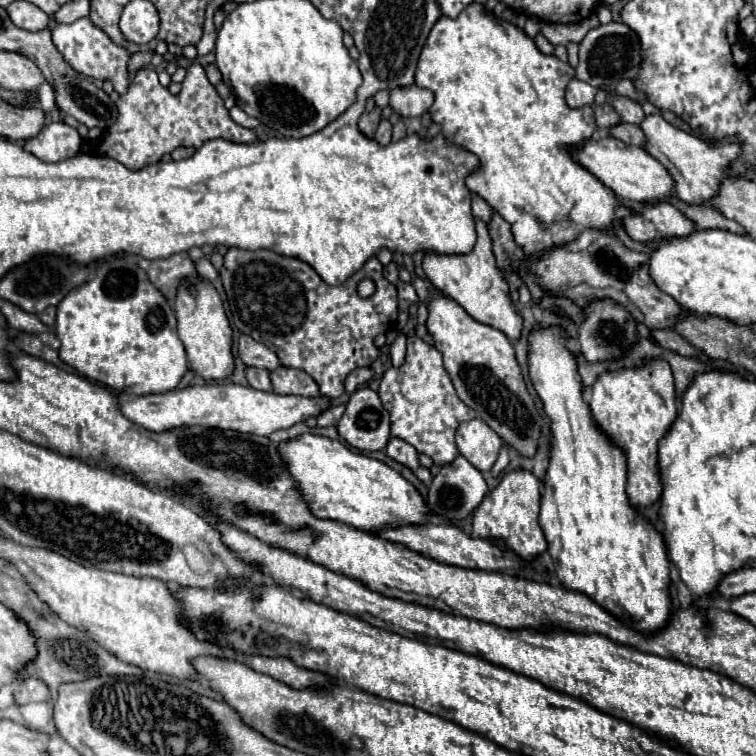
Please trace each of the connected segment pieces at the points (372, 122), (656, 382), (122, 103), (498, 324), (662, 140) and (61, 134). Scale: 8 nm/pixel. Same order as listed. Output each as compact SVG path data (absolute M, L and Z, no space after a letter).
M375 105L373 111L365 111L365 113L361 115L361 119L359 119L359 129L361 129L365 135L373 137L375 131L377 131L379 121L381 121L381 107Z
M651 361L639 369L623 369L603 373L591 391L591 417L597 427L625 451L627 459L627 497L633 509L641 511L661 497L661 481L657 473L657 443L663 439L677 417L675 385L671 369L665 361Z
M199 63L187 67L187 75L181 83L181 93L171 95L167 87L159 83L158 74L151 67L143 67L135 73L125 95L117 99L117 121L99 139L97 151L103 157L111 157L123 163L131 171L139 171L147 165L159 163L165 153L177 147L201 147L211 139L225 139L233 143L253 143L257 135L253 129L245 129L233 123L229 111L223 105L223 97L207 81L205 69Z
M477 219L477 243L469 255L435 255L427 253L423 259L423 271L431 279L431 283L443 291L449 299L457 301L475 321L491 325L503 331L511 341L521 337L523 317L517 305L511 301L509 285L495 263L495 255L491 249L491 237L487 225Z
M649 115L641 123L641 129L647 135L647 153L653 155L675 179L675 193L683 203L689 205L707 205L713 197L717 197L725 169L729 163L733 163L741 147L739 143L725 143L721 147L709 147L701 139L669 125L661 115Z
M59 121L45 125L35 139L29 139L23 145L23 149L45 163L57 163L77 155L81 151L81 145L83 141L79 139L79 133Z

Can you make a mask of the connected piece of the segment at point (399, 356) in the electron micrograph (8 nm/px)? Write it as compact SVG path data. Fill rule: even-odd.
M400 332L397 339L391 343L391 363L393 363L393 367L403 365L403 361L405 361L406 339L407 337Z

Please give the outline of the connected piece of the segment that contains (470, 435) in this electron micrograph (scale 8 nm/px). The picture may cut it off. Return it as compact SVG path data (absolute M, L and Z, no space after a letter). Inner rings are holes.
M481 419L461 423L457 429L459 453L481 473L491 471L499 457L501 439L499 435Z

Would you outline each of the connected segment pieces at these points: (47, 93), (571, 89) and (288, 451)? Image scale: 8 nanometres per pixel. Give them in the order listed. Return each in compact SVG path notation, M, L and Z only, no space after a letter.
M43 83L39 87L39 105L45 113L51 113L57 109L57 103L55 103L55 95L53 95L53 89L49 83Z
M571 79L565 91L565 99L569 107L583 107L583 105L593 105L593 97L595 97L597 89L591 87L585 81L579 79Z
M303 433L279 443L277 451L281 451L281 459L285 459L285 467L297 483L297 493L319 519L341 521L363 531L389 525L425 523L427 519L429 509L407 479L385 463L357 453L335 439Z

